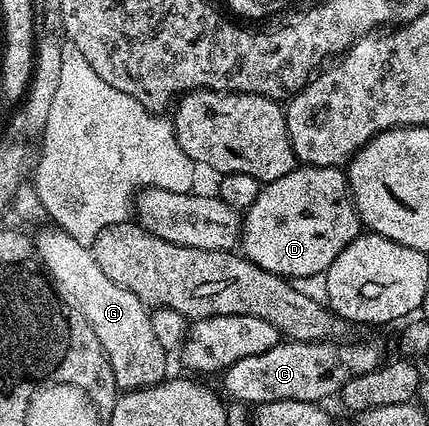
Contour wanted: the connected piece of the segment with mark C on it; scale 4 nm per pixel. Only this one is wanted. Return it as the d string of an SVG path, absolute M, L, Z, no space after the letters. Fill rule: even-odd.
M281 341L269 351L238 360L224 370L221 375L224 394L234 402L253 407L281 399L318 404L329 397L334 398L349 379L367 374L380 364L381 358L375 346L353 342Z

